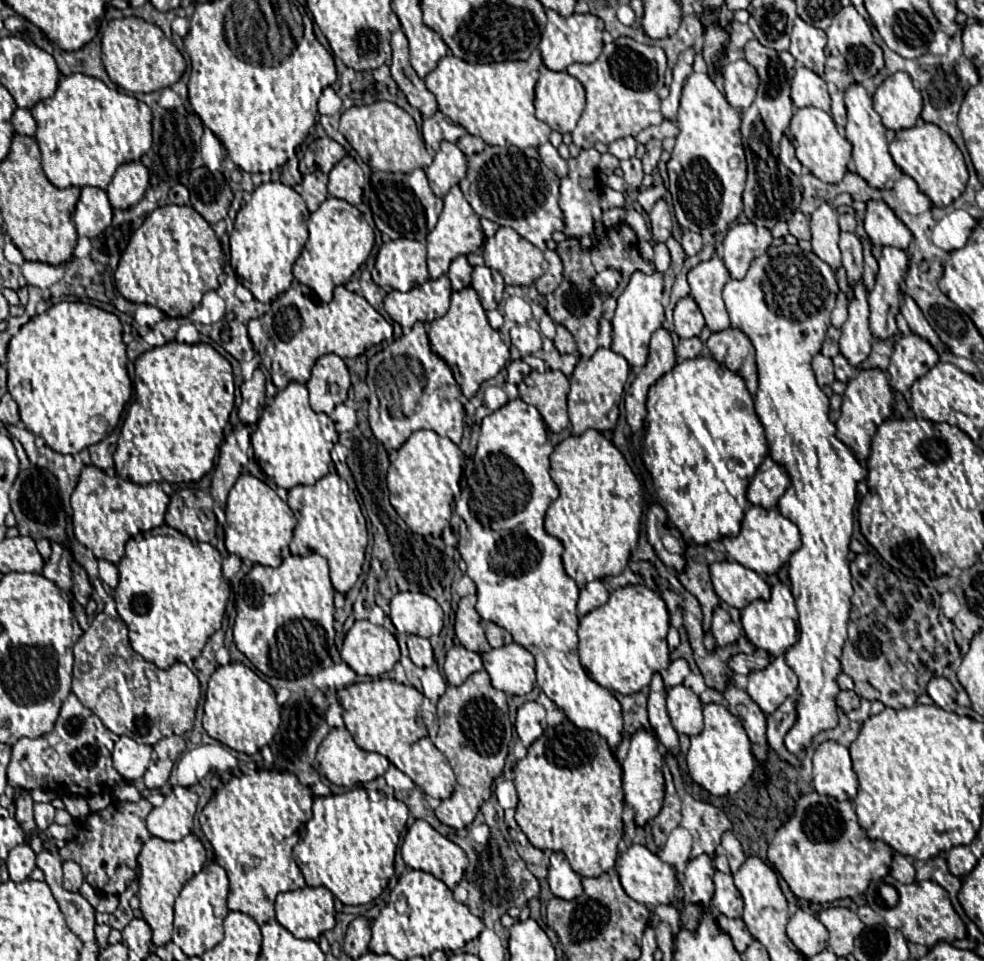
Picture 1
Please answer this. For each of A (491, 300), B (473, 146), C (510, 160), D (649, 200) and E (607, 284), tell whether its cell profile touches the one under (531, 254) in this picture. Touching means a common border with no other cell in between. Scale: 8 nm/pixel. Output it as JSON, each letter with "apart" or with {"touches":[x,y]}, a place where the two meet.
{"A":{"touches":[497,271]},"B":"apart","C":{"touches":[522,236]},"D":"apart","E":"apart"}

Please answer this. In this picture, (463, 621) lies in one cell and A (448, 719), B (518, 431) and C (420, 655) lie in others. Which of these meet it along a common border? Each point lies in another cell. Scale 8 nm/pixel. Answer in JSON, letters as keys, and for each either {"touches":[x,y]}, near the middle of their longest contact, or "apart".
{"A":"apart","B":{"touches":[477,610]},"C":"apart"}

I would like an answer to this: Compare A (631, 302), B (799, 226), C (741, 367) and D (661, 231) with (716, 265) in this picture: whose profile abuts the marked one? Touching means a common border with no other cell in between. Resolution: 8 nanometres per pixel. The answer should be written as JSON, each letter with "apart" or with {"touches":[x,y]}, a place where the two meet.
{"A":"apart","B":"apart","C":{"touches":[721,330]},"D":"apart"}

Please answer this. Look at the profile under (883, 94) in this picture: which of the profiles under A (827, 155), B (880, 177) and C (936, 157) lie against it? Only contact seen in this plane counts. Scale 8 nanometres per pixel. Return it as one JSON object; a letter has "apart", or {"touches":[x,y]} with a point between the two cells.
{"A":"apart","B":{"touches":[878,114]},"C":{"touches":[908,127]}}

